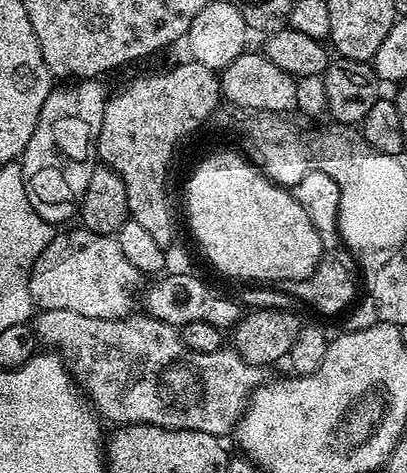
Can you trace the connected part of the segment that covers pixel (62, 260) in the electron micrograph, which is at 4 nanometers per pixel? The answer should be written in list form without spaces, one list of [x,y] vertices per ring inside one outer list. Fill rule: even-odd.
[[[83,225],[61,235],[53,234],[50,245],[34,261],[28,278],[30,297],[40,311],[66,309],[82,313],[82,317],[103,319],[127,319],[133,314],[132,306],[137,306],[141,287],[141,273],[126,261],[115,235],[94,233]]]

